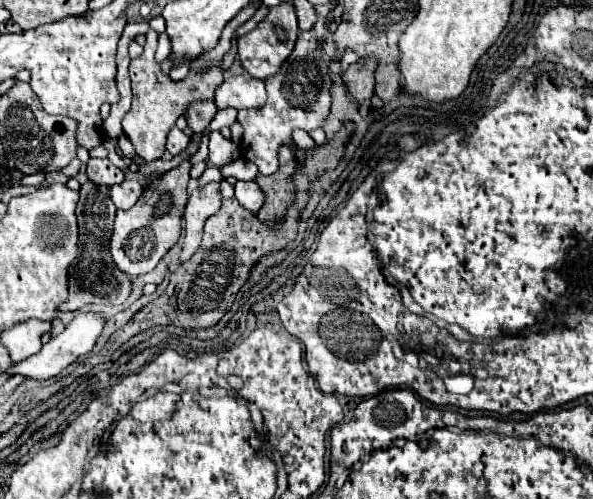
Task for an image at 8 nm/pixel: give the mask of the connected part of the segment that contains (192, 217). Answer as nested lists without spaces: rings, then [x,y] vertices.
[[[210,182],[206,186],[192,190],[186,210],[184,210],[186,238],[184,238],[184,248],[180,254],[180,264],[188,262],[194,256],[194,252],[200,248],[202,234],[204,234],[204,222],[220,210],[220,202],[222,202],[220,182]]]

